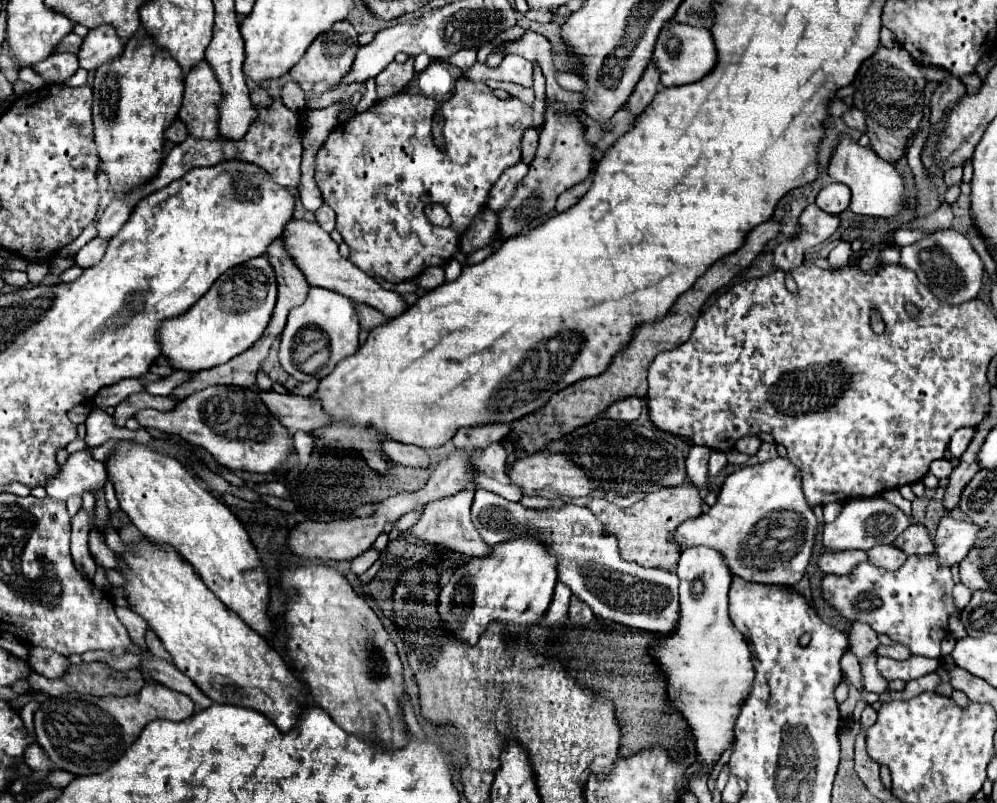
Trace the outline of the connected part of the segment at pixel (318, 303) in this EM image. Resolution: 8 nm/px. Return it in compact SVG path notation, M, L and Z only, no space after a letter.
M311 287L309 295L307 295L307 301L305 301L303 305L291 309L291 313L289 313L289 317L287 317L287 325L285 325L283 333L281 333L281 345L279 345L279 363L281 363L283 371L285 371L287 375L291 375L293 379L297 379L297 381L309 381L309 375L301 373L301 371L293 365L293 361L291 361L291 341L293 341L293 337L297 335L297 331L303 329L303 327L317 327L317 329L321 329L321 331L327 335L327 339L329 339L329 351L331 351L329 363L327 363L321 371L317 371L317 373L313 375L315 379L323 379L325 375L329 375L329 373L333 371L333 367L335 367L341 359L353 355L353 353L359 349L359 319L357 319L357 315L355 315L353 301L349 301L345 295L339 295L339 293L335 293L335 291L327 291L327 289L321 289L321 287Z

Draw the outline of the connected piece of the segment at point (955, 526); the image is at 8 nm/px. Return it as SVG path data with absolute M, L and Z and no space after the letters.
M945 515L937 527L937 533L933 537L935 555L939 559L941 567L953 567L959 565L967 551L971 549L971 543L975 543L975 535L979 533L979 527L965 521L955 521L953 517Z

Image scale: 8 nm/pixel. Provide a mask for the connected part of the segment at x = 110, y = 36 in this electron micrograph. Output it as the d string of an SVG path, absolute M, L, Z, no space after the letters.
M101 25L87 33L83 39L83 45L77 53L79 67L87 71L95 71L99 65L117 59L123 51L123 43L117 37L117 31L111 29L111 25Z

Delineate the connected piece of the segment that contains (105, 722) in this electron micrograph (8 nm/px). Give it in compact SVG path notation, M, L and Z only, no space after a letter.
M145 683L137 695L127 695L123 699L99 699L91 695L43 697L35 709L35 737L57 769L85 777L109 769L129 749L149 721L183 721L193 713L195 705L187 695L171 691L161 683Z

